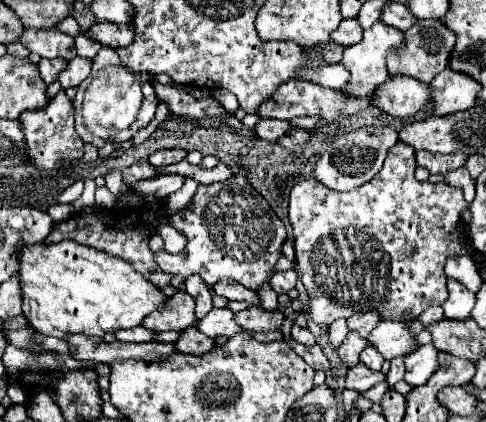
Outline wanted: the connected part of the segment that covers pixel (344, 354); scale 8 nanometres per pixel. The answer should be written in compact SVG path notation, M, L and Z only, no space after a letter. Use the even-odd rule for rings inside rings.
M348 332L348 336L346 336L346 340L342 342L342 346L338 348L338 356L340 356L340 360L344 362L344 366L346 368L352 368L352 366L358 366L358 356L360 356L360 352L362 352L362 348L366 346L368 342L366 340L362 340L358 334L354 334L354 332Z

